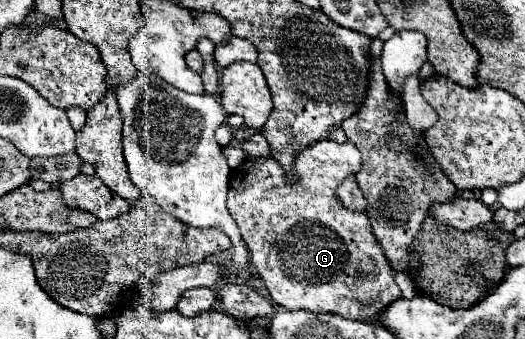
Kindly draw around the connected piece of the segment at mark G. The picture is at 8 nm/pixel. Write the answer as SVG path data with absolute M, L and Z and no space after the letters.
M324 140L296 156L298 182L288 184L284 180L282 166L266 158L246 158L230 176L228 202L230 214L238 222L240 234L252 252L252 262L266 282L270 298L286 310L310 310L314 314L338 314L358 322L378 322L382 310L400 298L400 288L392 278L392 268L372 234L368 216L362 212L348 210L336 200L336 188L348 174L360 170L360 152L354 142L332 142Z

